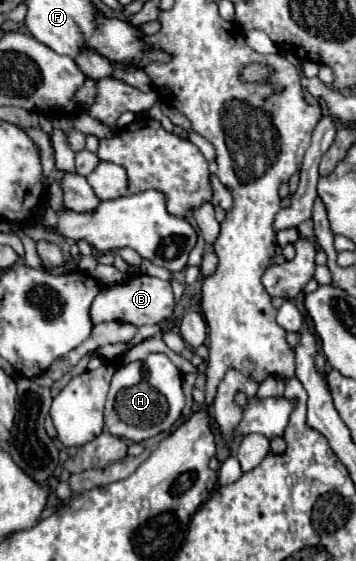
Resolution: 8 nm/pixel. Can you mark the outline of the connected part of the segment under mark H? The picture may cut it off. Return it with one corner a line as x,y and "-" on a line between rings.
149,354
147,360
137,360
119,366
105,404
105,430
113,436
127,438
131,442
143,442
161,432
169,432
181,418
185,396
181,388
181,372
165,354

